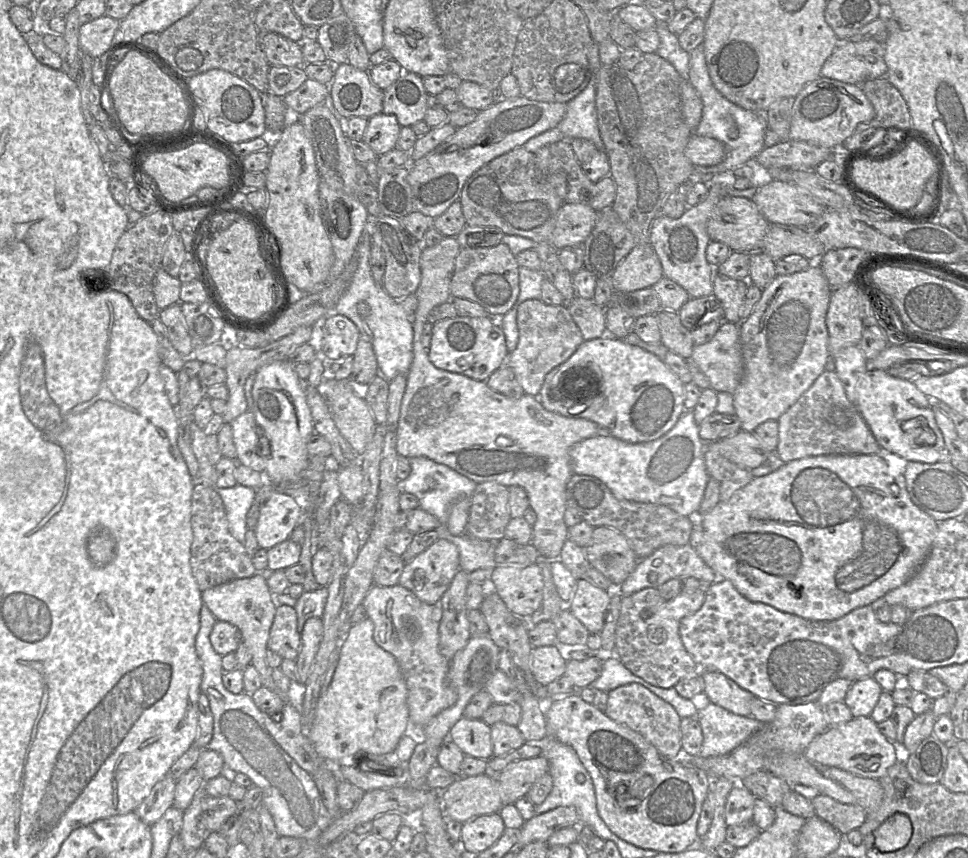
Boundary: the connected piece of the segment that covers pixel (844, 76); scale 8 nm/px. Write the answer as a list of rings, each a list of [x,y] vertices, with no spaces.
[[[873,38],[841,41],[823,64],[820,75],[848,84],[861,85],[867,80],[886,77],[884,44]]]

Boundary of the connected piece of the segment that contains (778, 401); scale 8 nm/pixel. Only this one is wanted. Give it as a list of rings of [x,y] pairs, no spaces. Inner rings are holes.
[[[818,262],[802,272],[790,275],[777,275],[762,290],[760,300],[752,313],[739,326],[743,375],[732,394],[735,415],[741,422],[741,429],[754,432],[757,426],[767,420],[777,421],[806,392],[815,380],[825,371],[829,357],[829,335],[826,314],[832,288]]]

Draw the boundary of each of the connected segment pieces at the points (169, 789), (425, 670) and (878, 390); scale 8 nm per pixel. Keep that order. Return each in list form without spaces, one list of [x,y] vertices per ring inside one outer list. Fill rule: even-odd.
[[[167,774],[153,786],[149,795],[134,811],[145,824],[150,826],[150,830],[166,810],[173,806],[176,783],[176,780]]]
[[[399,584],[391,587],[373,585],[366,594],[362,605],[366,609],[368,618],[374,623],[374,641],[395,657],[402,671],[407,687],[410,728],[412,725],[419,728],[425,727],[434,716],[454,705],[458,699],[457,692],[448,684],[450,660],[446,659],[439,650],[439,623],[432,619],[434,605],[421,601],[411,591]]]
[[[869,369],[856,383],[857,408],[876,439],[881,451],[896,454],[905,460],[928,464],[947,459],[943,435],[935,421],[932,399],[914,385],[913,381],[892,376],[885,370]]]

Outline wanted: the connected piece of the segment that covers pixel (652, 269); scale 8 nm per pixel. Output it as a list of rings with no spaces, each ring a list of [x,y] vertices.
[[[637,244],[617,266],[611,284],[614,291],[651,288],[664,276],[659,257],[649,244]]]

